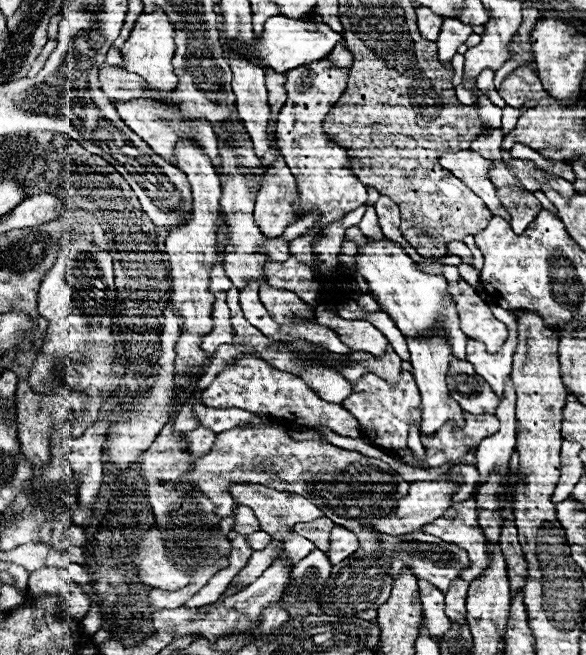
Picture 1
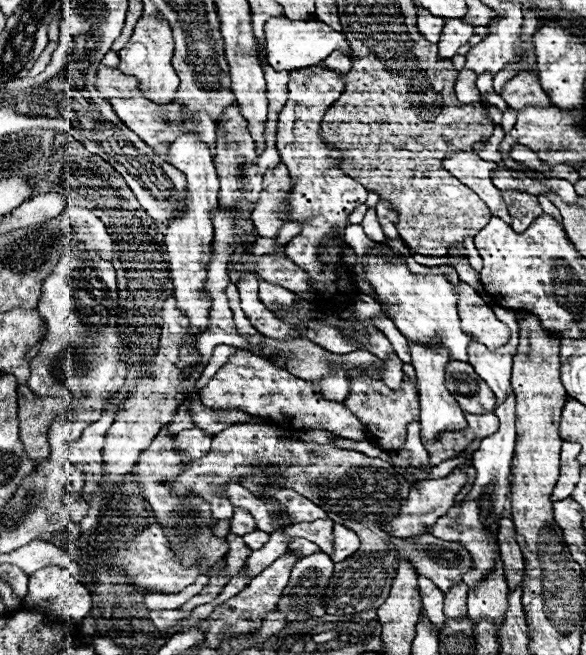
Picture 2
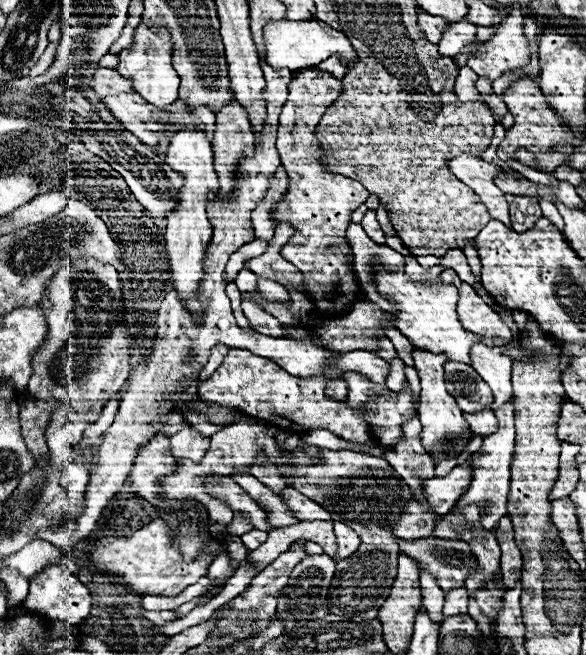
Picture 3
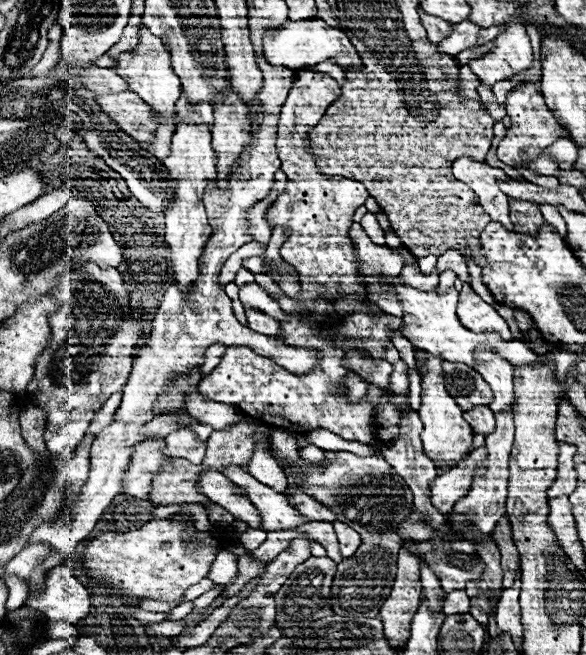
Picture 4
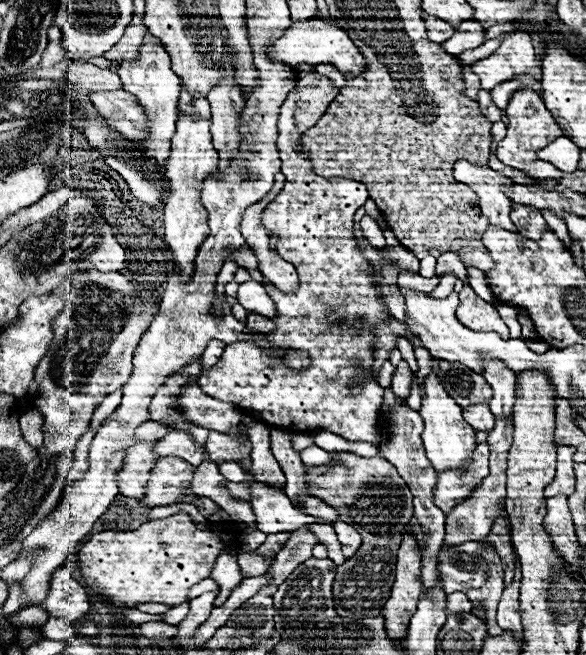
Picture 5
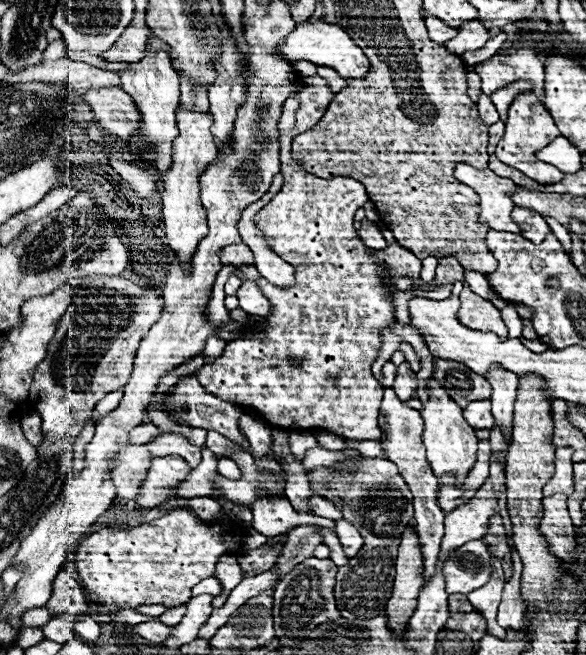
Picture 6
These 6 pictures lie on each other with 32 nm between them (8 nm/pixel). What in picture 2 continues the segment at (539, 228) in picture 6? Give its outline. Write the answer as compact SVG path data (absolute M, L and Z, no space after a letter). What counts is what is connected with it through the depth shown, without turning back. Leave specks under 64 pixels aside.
M502 190L502 198L508 204L508 212L512 216L512 228L516 232L526 230L532 220L536 220L538 214L542 214L542 208L538 204L538 198L532 194L522 194L522 192L510 192Z

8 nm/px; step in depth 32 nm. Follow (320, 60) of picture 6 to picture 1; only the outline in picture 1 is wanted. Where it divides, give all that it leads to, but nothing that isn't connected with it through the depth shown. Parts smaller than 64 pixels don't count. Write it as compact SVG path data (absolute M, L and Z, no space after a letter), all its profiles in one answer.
M270 16L264 24L262 38L256 38L250 46L250 58L262 68L272 68L276 72L288 72L298 66L308 66L312 62L318 62L326 58L336 44L346 46L344 36L334 32L324 22L310 22L310 20L292 20L286 16Z

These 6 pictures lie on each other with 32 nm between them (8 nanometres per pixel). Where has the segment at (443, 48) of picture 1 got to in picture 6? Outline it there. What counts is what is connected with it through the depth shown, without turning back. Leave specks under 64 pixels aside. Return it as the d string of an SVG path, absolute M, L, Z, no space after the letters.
M470 20L470 24L464 24L458 28L458 36L446 44L446 48L458 56L462 56L466 50L480 50L486 46L486 42L492 40L488 28L480 20Z

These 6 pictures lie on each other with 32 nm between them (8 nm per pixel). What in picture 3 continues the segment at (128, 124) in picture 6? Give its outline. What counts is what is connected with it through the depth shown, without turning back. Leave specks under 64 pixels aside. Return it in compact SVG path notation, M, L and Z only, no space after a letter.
M118 94L118 96L104 96L102 104L110 110L110 114L124 126L124 130L132 132L142 144L154 146L160 140L160 112L142 100L138 94Z

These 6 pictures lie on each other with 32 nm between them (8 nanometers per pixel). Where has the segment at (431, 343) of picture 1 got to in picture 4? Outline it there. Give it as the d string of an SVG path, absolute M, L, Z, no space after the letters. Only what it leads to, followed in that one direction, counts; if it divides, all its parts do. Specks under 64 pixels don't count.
M428 354L426 374L422 376L422 406L418 410L424 422L424 430L422 430L424 450L434 460L436 468L442 468L444 464L458 466L472 452L472 440L474 440L474 432L470 424L462 418L462 410L458 408L458 404L454 402L454 398L446 392L442 384L440 364L442 364L442 358Z

